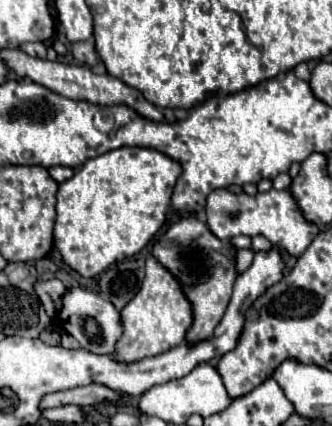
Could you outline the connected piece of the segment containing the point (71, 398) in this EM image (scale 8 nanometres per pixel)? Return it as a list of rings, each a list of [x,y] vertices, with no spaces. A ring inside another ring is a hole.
[[[88,384],[82,388],[72,388],[66,392],[52,392],[46,394],[40,402],[40,408],[52,408],[52,406],[62,406],[62,404],[74,404],[74,406],[94,406],[100,402],[122,402],[124,394],[110,390],[108,386],[102,384]]]

